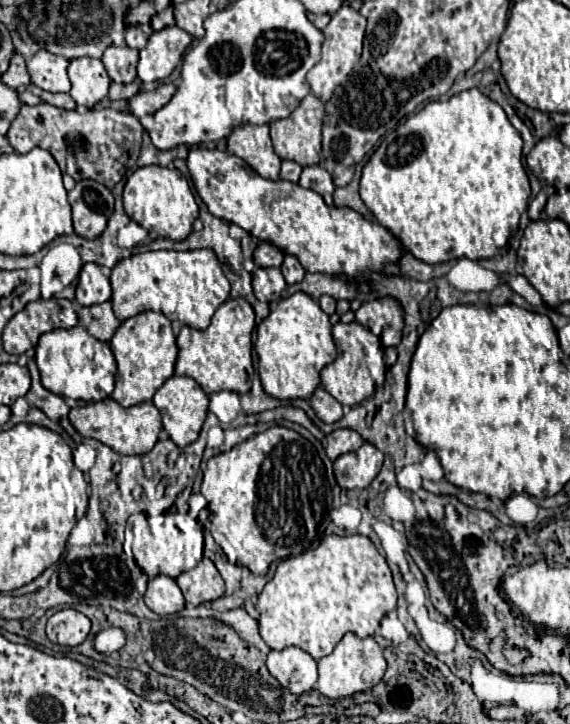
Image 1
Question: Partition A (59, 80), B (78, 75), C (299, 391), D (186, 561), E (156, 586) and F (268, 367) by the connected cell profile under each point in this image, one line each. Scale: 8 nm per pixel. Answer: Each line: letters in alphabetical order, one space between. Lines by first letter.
A
B
C F
D
E

